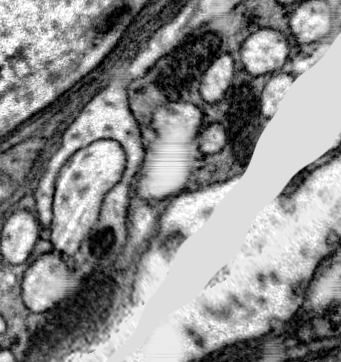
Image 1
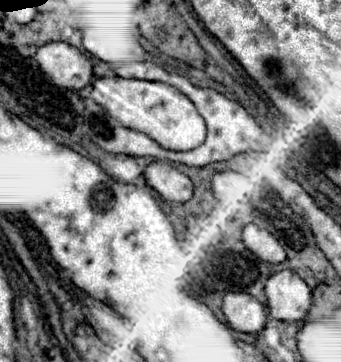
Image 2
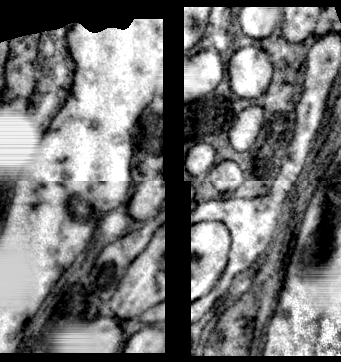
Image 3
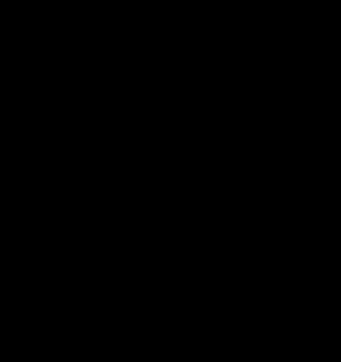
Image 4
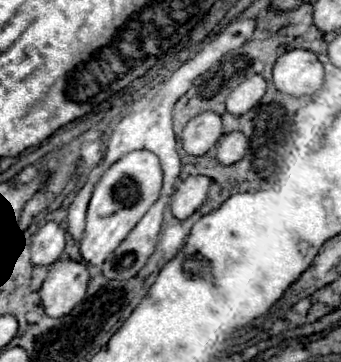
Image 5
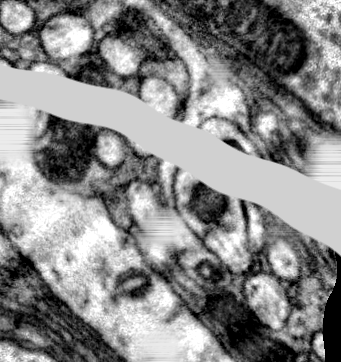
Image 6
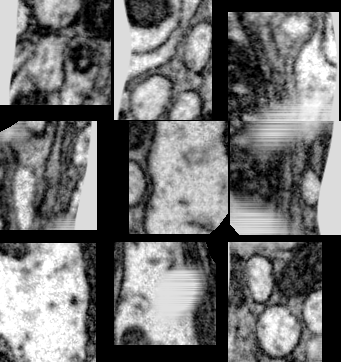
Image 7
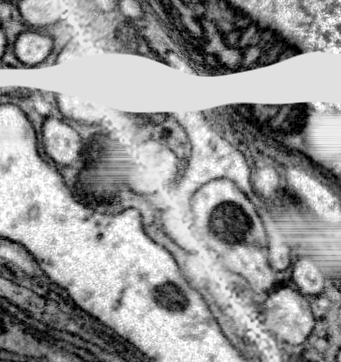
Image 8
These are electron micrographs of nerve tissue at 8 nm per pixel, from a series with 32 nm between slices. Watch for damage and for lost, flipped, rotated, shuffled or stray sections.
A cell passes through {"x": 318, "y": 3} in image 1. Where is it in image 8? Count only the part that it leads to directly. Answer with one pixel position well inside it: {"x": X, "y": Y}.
{"x": 33, "y": 49}

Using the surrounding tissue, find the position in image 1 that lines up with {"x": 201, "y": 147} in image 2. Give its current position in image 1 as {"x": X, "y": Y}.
{"x": 123, "y": 145}

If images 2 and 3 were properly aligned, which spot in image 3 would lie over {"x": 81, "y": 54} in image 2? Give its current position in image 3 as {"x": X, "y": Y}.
{"x": 116, "y": 347}

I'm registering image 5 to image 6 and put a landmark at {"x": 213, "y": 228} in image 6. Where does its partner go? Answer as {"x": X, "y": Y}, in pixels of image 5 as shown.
{"x": 120, "y": 217}

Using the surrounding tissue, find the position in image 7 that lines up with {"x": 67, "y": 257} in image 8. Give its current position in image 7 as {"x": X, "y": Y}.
{"x": 61, "y": 345}

